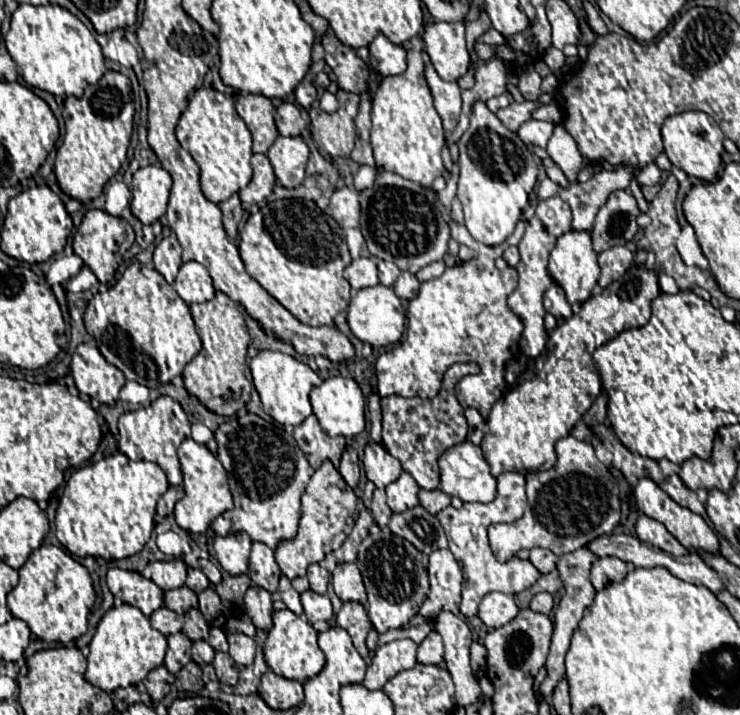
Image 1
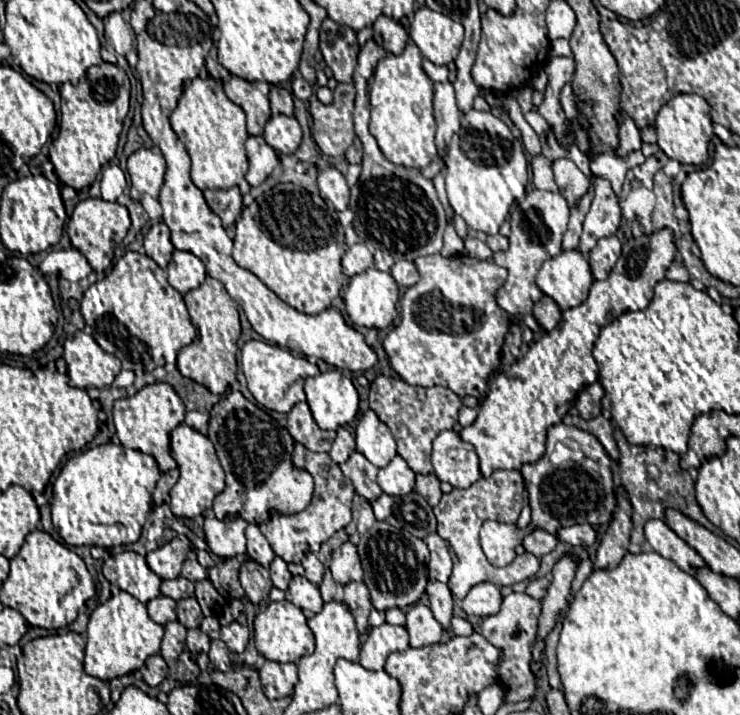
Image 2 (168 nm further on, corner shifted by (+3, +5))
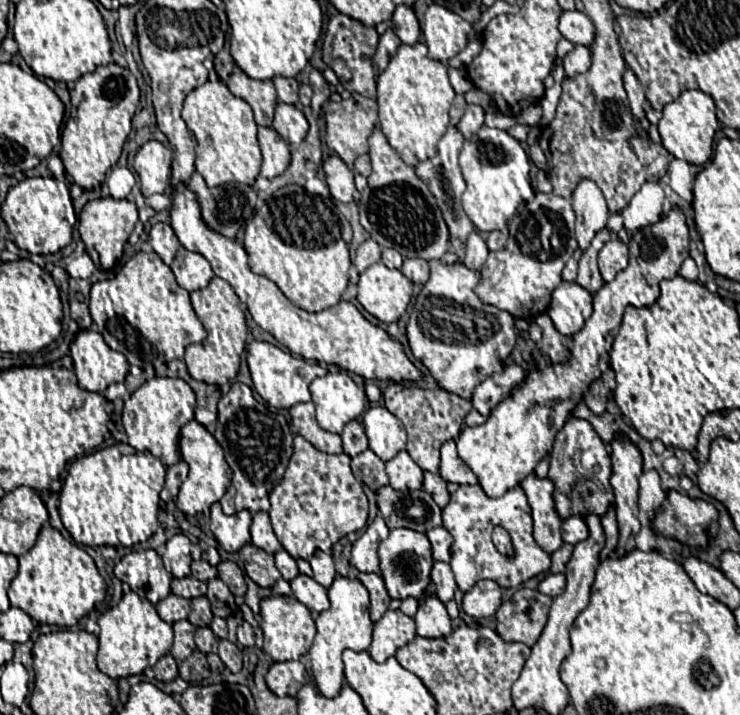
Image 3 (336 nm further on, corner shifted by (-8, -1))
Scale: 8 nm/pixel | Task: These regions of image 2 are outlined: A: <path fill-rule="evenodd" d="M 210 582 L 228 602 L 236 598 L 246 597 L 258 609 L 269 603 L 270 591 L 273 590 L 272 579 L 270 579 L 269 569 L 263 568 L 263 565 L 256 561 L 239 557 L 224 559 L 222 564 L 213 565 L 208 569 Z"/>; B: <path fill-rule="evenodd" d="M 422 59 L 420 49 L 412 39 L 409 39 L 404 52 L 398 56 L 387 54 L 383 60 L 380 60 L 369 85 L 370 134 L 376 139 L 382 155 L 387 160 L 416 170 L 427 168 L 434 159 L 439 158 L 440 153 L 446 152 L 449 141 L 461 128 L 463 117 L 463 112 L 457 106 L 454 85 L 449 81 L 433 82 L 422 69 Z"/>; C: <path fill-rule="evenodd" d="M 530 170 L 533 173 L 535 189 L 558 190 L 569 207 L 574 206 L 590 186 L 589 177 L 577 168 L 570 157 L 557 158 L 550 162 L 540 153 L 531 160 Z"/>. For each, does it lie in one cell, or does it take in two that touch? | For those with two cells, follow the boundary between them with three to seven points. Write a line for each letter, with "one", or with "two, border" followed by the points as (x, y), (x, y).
A: two, border (242, 560), (238, 571), (238, 579), (245, 596)
B: two, border (435, 83), (432, 86), (432, 114), (436, 125), (434, 143), (440, 152)
C: two, border (550, 162), (550, 175), (558, 189)

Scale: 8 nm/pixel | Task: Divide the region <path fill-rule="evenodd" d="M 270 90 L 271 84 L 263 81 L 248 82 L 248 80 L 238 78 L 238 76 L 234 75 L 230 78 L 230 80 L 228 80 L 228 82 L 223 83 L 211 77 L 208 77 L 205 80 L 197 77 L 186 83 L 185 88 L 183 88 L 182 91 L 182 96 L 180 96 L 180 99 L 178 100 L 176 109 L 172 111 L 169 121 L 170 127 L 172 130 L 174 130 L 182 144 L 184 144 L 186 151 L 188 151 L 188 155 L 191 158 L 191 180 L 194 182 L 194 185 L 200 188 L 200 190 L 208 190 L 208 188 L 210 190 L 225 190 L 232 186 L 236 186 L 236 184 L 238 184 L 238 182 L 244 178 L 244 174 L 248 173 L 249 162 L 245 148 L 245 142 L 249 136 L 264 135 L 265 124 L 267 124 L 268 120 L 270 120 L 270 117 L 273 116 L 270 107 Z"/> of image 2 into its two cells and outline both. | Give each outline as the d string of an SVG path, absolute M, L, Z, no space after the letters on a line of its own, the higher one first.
M233 75L228 82L223 82L223 90L231 102L244 110L248 135L263 136L265 124L273 116L270 107L271 84L248 82Z
M197 77L186 83L169 121L188 151L191 180L200 190L225 190L236 186L248 173L245 142L249 135L246 120L244 110L230 101L219 80Z

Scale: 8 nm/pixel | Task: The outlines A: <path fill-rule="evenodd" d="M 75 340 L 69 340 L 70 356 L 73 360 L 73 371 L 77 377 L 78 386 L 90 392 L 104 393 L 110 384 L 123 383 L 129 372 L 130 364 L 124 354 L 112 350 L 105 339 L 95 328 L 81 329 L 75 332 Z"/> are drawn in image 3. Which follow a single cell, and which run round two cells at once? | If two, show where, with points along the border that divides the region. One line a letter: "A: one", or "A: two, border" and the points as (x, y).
A: one

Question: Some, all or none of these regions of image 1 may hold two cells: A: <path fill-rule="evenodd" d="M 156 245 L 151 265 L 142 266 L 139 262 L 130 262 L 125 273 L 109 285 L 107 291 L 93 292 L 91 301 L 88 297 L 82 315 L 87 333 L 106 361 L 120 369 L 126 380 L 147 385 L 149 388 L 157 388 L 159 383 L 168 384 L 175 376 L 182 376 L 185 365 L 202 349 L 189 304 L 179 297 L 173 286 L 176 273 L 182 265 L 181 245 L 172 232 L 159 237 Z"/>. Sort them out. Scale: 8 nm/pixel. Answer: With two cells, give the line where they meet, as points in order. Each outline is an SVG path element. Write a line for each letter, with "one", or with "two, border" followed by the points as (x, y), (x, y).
A: two, border (150, 266), (161, 274), (172, 285)

